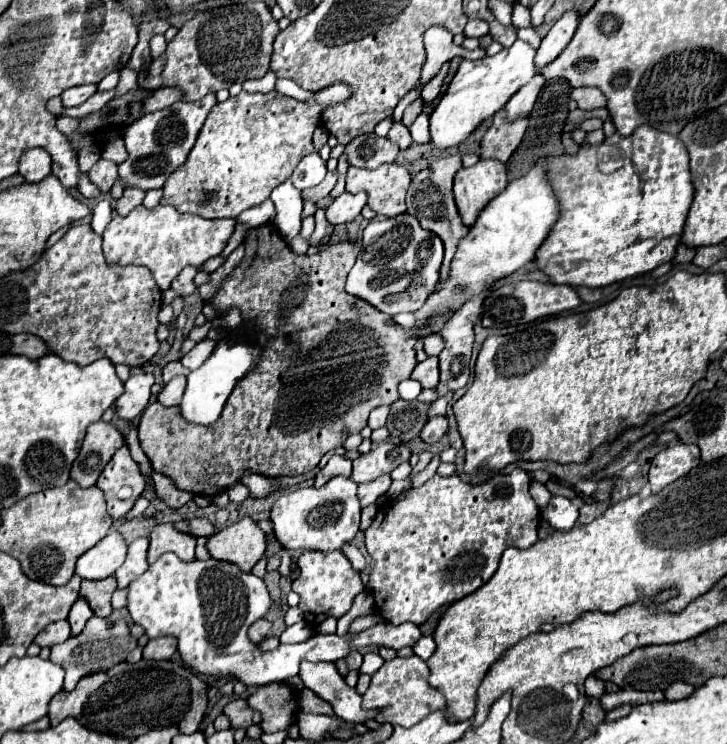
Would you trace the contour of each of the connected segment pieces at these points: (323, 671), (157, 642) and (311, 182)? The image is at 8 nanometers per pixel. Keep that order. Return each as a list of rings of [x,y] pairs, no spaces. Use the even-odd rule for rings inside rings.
[[[302,661],[298,675],[304,687],[328,701],[334,707],[334,713],[344,721],[366,723],[370,719],[376,719],[378,709],[374,711],[362,707],[362,695],[354,687],[346,685],[334,663]]]
[[[158,637],[158,639],[150,639],[148,645],[144,647],[142,659],[154,659],[154,661],[162,661],[162,659],[170,659],[176,653],[176,639],[174,637]]]
[[[316,151],[308,153],[306,157],[302,157],[302,161],[298,163],[298,167],[292,173],[292,181],[294,181],[294,185],[298,189],[314,187],[324,177],[326,177],[326,163],[322,161],[322,157]]]

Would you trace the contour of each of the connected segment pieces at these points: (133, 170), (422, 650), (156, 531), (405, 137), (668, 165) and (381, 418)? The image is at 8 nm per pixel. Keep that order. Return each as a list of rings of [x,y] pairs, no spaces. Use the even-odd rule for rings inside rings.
[[[206,95],[200,101],[192,101],[192,103],[176,101],[166,109],[144,113],[140,119],[136,119],[126,127],[124,143],[128,157],[124,163],[118,165],[118,181],[124,183],[124,195],[118,199],[116,205],[118,215],[128,215],[134,207],[142,203],[146,195],[144,191],[160,189],[166,177],[186,161],[186,155],[190,153],[190,147],[194,145],[196,135],[202,129],[204,119],[208,117],[214,105],[216,105],[216,95]],[[128,187],[138,187],[138,189],[128,189]]]
[[[422,637],[422,639],[414,645],[414,653],[416,653],[418,657],[422,657],[424,661],[428,661],[434,651],[436,651],[436,643],[434,643],[432,637]]]
[[[156,525],[150,533],[150,549],[148,549],[148,563],[154,563],[162,553],[176,553],[184,561],[194,559],[196,537],[180,533],[174,525]]]
[[[390,127],[390,133],[388,133],[388,139],[392,137],[394,143],[398,143],[400,149],[408,149],[412,139],[410,139],[410,131],[406,127]]]
[[[642,125],[630,137],[616,133],[600,145],[580,147],[580,151],[572,157],[558,155],[548,159],[550,179],[554,191],[558,193],[560,219],[548,239],[540,245],[534,261],[544,273],[550,275],[552,283],[566,283],[572,287],[604,287],[654,271],[658,265],[674,259],[676,247],[682,241],[688,209],[694,199],[688,149],[676,135]]]
[[[378,407],[370,413],[370,419],[368,419],[368,427],[370,429],[380,429],[386,425],[386,419],[388,419],[388,413],[390,409],[388,407]]]

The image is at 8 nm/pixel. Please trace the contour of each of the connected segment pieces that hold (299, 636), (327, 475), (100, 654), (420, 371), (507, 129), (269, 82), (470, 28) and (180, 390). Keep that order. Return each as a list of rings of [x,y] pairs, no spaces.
[[[300,621],[300,623],[284,629],[284,633],[280,635],[280,643],[302,643],[310,637],[312,637],[312,629],[304,621]]]
[[[332,455],[326,463],[324,469],[320,469],[320,473],[316,475],[316,481],[314,481],[314,487],[322,487],[324,483],[328,483],[332,477],[350,477],[350,471],[352,471],[352,463],[350,459],[346,457],[340,457],[340,455]]]
[[[94,615],[94,617],[86,623],[86,627],[84,627],[84,631],[82,631],[80,635],[70,637],[70,639],[66,639],[64,643],[52,647],[50,661],[64,667],[64,671],[66,671],[64,691],[72,691],[82,677],[92,675],[92,673],[98,673],[98,671],[108,671],[108,669],[112,669],[114,665],[122,663],[122,661],[126,659],[126,655],[128,655],[134,647],[136,647],[136,639],[130,635],[128,625],[126,625],[124,621],[114,621],[114,623],[110,623],[108,619],[102,619],[102,617],[96,617],[96,615]]]
[[[428,357],[418,363],[412,371],[412,379],[416,379],[424,389],[434,389],[438,385],[438,357]]]
[[[496,113],[492,127],[484,133],[480,141],[480,159],[498,159],[506,163],[514,149],[520,145],[526,127],[528,119],[518,119],[510,123],[502,117],[502,113]]]
[[[268,71],[264,77],[260,77],[260,79],[248,79],[248,81],[244,81],[244,91],[252,91],[252,93],[270,93],[270,91],[274,91],[276,89],[276,73],[274,71]]]
[[[468,19],[466,27],[464,27],[464,35],[466,37],[482,37],[488,33],[488,23],[486,21],[478,21],[478,19]]]
[[[183,375],[172,377],[170,381],[164,385],[164,389],[160,391],[157,400],[164,407],[174,407],[180,403],[182,395],[184,395],[184,387],[186,387],[187,378]]]

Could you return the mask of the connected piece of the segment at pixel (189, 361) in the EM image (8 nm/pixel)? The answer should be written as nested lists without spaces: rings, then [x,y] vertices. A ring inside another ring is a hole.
[[[204,339],[204,341],[196,343],[196,347],[188,355],[182,357],[182,365],[192,365],[194,369],[200,367],[210,357],[214,347],[216,347],[216,341],[212,341],[212,339]]]

